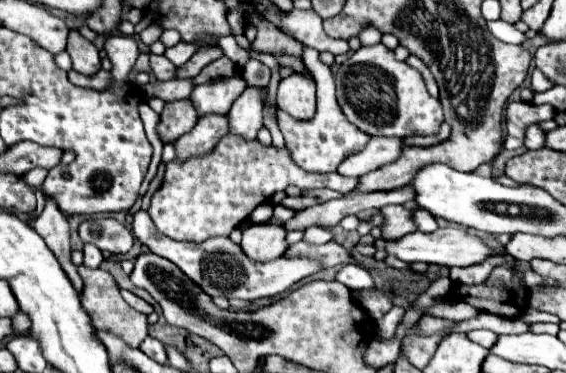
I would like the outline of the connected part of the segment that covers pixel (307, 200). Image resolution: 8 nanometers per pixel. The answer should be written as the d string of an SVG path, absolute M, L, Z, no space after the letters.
M325 189L325 191L305 191L305 193L301 193L299 197L287 197L287 199L283 199L281 203L285 205L285 207L291 207L291 209L295 209L295 211L301 211L301 209L307 209L307 207L311 207L311 205L315 205L315 203L325 203L325 201L329 201L329 199L335 199L337 197L337 193L335 191L329 191L329 189Z

